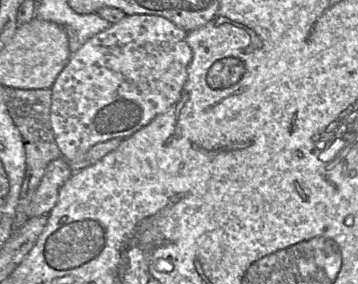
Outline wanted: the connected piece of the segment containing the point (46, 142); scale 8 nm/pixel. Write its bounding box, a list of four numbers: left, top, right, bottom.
[5,87,62,233]

